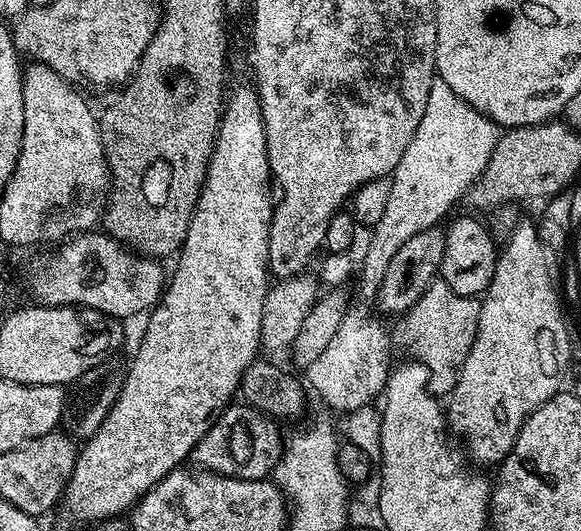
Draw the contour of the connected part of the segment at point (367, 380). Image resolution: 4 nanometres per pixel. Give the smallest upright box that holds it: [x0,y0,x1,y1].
[305,80,501,411]

